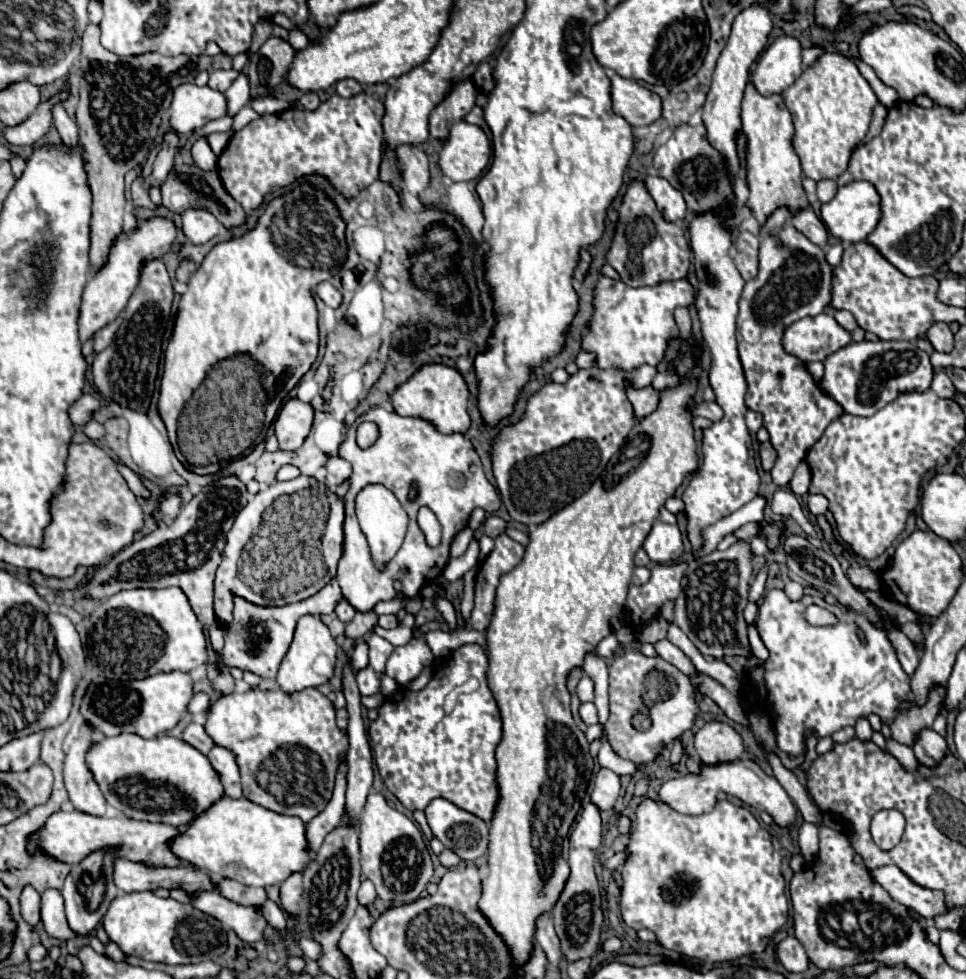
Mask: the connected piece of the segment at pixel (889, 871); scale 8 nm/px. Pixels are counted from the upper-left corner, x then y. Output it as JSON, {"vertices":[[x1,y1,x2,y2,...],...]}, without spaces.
{"vertices":[[883,866,877,870,871,870,871,874,893,896,893,900,915,910,917,914,925,918,935,918,945,912,943,894,939,890,931,890,931,888,915,884,897,866]]}

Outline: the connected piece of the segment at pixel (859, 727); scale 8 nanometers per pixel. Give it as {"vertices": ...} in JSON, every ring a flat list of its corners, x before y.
{"vertices":[[859,720,859,722,855,724,855,736,857,736,861,742,869,742,869,740,871,740,871,734,873,734,873,730,871,730,871,726,869,726,867,720]]}

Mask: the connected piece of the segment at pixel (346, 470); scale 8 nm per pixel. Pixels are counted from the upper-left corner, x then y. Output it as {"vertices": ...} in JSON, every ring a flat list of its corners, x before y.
{"vertices":[[331,456,327,460,327,486,333,488,333,486,339,486,343,484,345,480,351,478,351,468,349,468,349,462,339,458,339,456]]}

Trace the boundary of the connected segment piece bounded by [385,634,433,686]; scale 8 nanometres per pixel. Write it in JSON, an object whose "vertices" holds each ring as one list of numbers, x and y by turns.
{"vertices":[[421,634,421,636,413,638,409,644,393,650,393,654,387,660,385,674,389,674,399,686,407,686,431,662,433,662,433,652,427,646,425,636]]}

